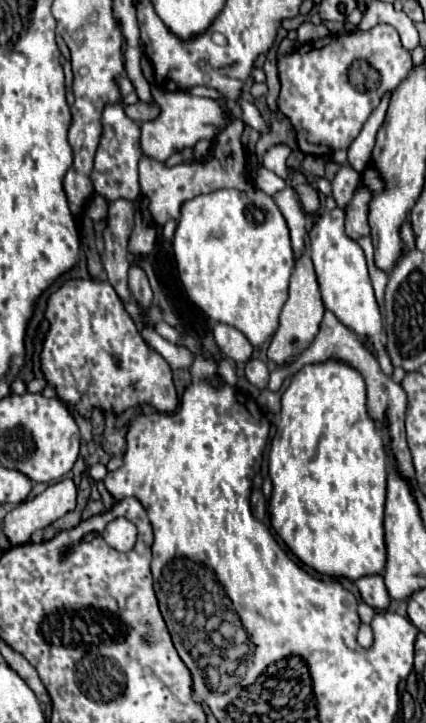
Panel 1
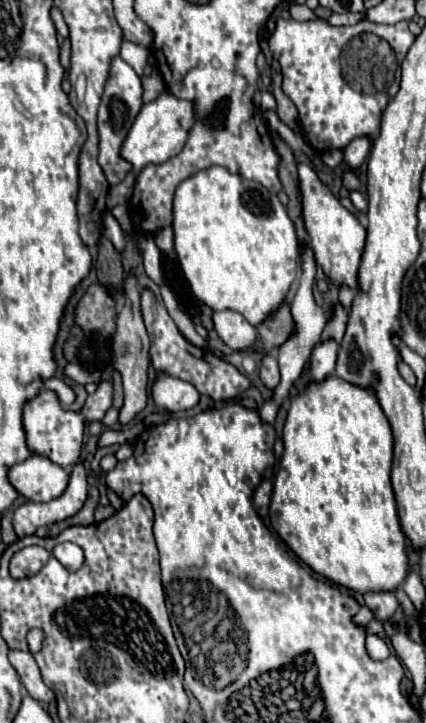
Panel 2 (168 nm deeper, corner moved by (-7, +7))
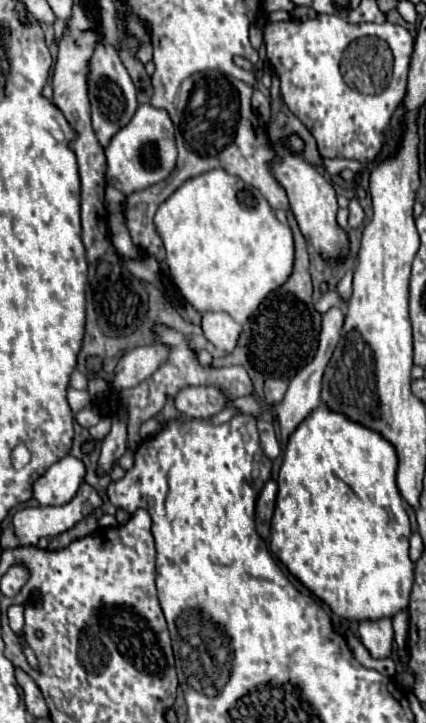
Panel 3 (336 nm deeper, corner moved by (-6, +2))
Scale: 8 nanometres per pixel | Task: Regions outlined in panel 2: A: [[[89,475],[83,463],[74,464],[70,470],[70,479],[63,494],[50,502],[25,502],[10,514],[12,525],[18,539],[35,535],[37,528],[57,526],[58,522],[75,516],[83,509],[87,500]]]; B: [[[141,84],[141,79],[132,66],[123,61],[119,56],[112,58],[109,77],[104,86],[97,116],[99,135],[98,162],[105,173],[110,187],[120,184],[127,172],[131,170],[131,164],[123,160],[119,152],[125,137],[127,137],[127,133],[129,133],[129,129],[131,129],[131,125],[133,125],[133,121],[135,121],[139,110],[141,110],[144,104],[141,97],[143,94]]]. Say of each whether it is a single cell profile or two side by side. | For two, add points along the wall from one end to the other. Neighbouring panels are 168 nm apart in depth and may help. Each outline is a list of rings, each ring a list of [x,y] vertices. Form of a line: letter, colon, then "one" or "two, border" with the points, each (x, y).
A: one
B: one

